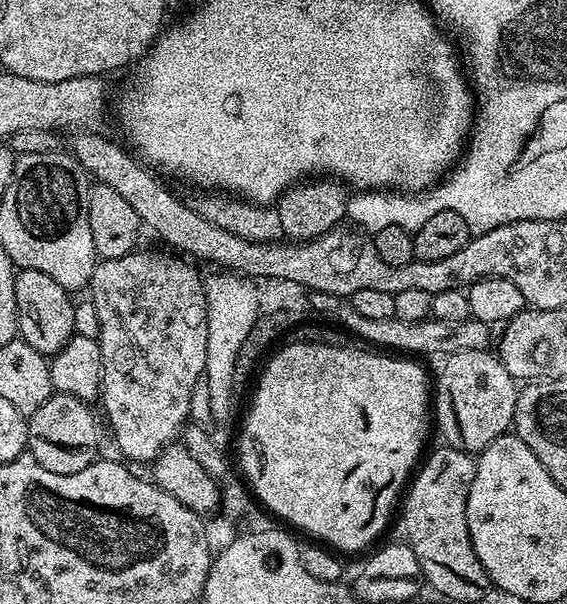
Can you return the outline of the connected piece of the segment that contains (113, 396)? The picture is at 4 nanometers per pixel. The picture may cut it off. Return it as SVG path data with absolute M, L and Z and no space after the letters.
M135 252L133 254L125 254L119 258L104 258L101 259L95 265L92 276L90 277L90 284L88 287L88 298L89 301L94 303L96 308L96 316L100 316L100 332L98 333L98 343L100 344L100 356L102 357L102 388L100 391L100 403L102 402L102 410L106 413L106 418L110 421L110 430L114 433L114 442L118 445L118 450L123 454L121 457L123 459L129 460L131 463L134 462L146 462L146 464L153 463L154 459L166 449L167 446L171 445L181 435L182 427L186 425L190 415L190 405L192 404L193 390L196 388L198 382L203 381L203 374L205 372L205 356L207 355L207 341L208 341L208 312L206 311L206 300L205 300L205 288L203 286L203 275L198 275L196 271L193 270L191 263L189 261L183 260L181 257L172 256L176 258L169 258L166 254L141 254L141 252Z

